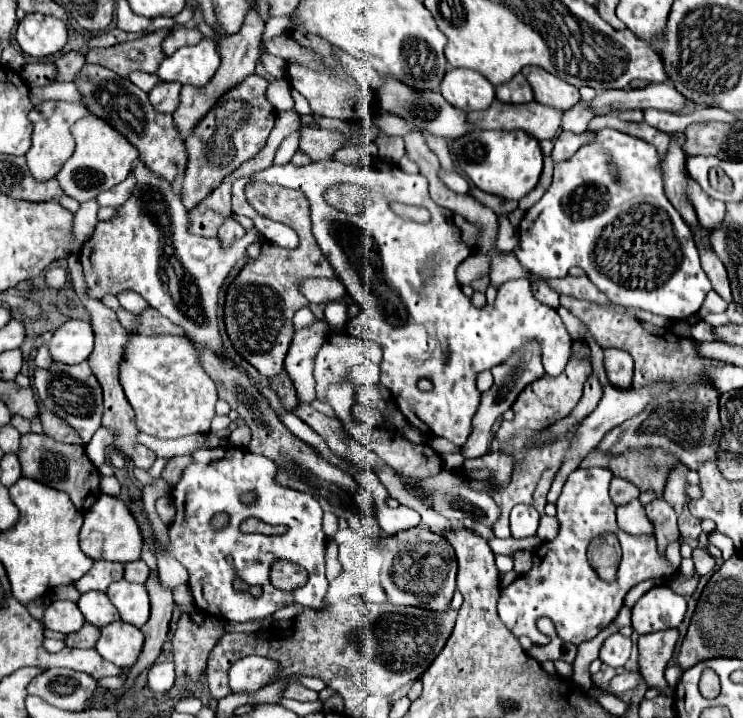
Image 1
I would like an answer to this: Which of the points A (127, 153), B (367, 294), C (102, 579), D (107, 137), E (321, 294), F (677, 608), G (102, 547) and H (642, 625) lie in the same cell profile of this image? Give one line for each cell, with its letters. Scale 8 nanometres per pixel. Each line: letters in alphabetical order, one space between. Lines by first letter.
A D
B
C
E
F H
G

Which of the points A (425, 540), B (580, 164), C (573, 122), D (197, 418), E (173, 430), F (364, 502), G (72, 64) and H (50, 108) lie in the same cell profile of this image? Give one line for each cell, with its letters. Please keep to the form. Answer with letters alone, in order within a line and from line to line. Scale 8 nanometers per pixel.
A
B
C
D E
F
G
H

